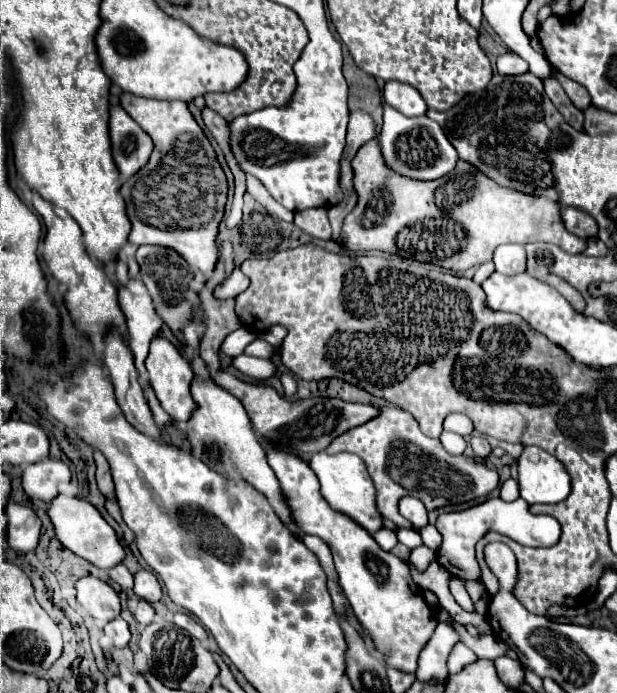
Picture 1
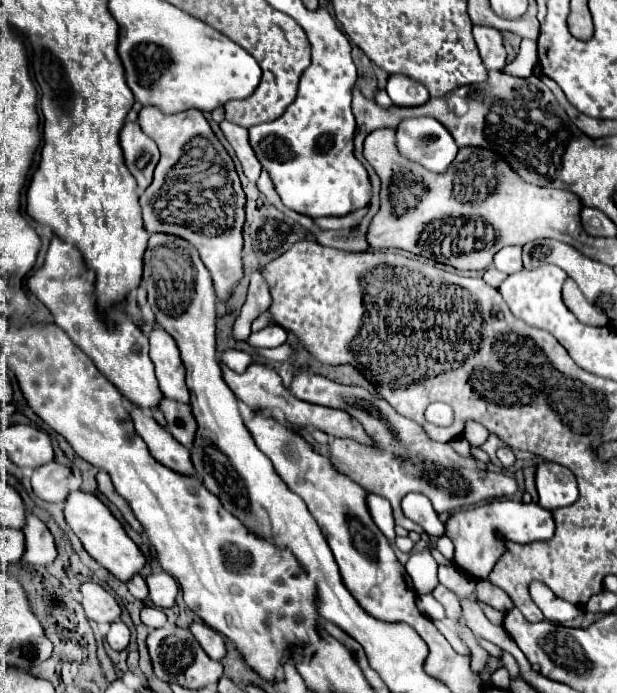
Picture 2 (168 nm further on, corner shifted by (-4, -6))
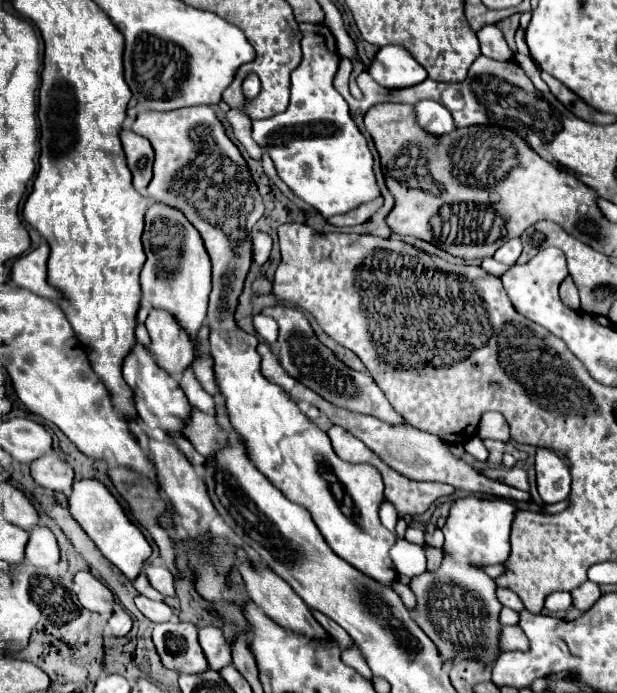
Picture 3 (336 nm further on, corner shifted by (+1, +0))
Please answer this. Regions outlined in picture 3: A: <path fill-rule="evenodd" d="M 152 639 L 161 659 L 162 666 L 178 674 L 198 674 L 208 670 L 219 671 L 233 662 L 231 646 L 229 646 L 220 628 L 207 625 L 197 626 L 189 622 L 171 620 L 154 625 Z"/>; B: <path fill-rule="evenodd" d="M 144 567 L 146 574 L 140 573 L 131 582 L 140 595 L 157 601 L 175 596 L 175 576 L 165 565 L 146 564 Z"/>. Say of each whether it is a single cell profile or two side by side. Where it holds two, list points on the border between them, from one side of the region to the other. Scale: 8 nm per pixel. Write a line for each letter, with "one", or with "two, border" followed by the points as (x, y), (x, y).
A: two, border (200, 627), (197, 631), (198, 641), (209, 669)
B: two, border (145, 574), (147, 581), (164, 596)

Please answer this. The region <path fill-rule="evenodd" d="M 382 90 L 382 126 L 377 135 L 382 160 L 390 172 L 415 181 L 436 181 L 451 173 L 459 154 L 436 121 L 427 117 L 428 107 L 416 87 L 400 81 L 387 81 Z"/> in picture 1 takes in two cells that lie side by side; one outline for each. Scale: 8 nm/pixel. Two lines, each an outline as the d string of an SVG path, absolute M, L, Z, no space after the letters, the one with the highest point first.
M387 81L382 90L384 104L406 117L422 117L428 107L416 87L400 81Z
M384 104L382 126L377 135L382 160L390 172L415 181L436 181L451 173L460 161L459 154L436 121L425 114L422 117L406 117Z

